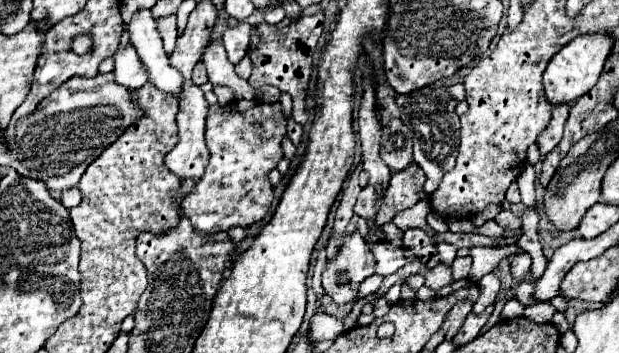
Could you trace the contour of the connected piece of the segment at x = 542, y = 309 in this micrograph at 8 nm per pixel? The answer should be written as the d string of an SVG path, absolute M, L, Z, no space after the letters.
M537 301L525 307L524 317L541 324L550 322L555 313L556 309L550 303Z

